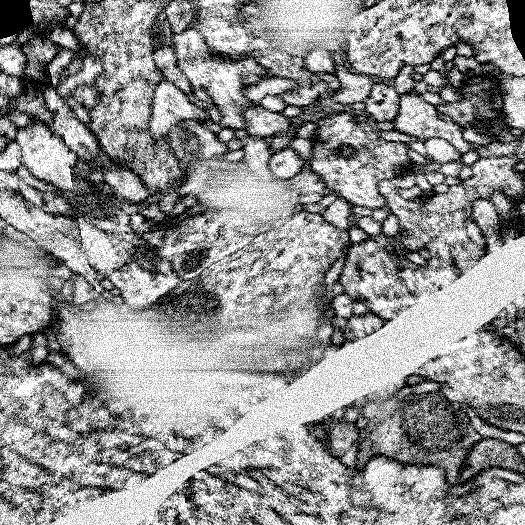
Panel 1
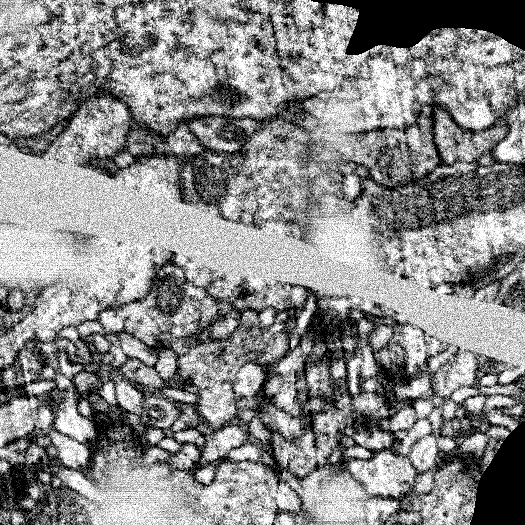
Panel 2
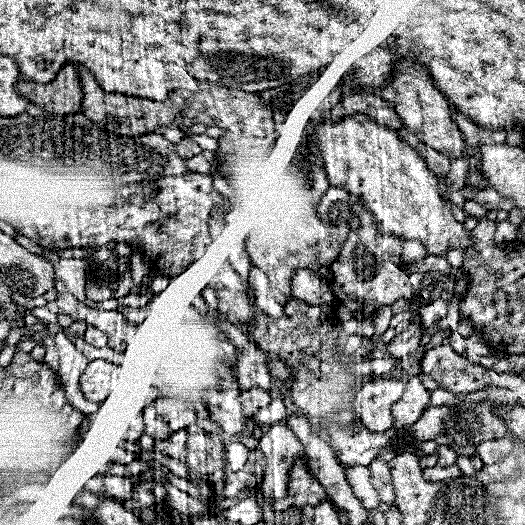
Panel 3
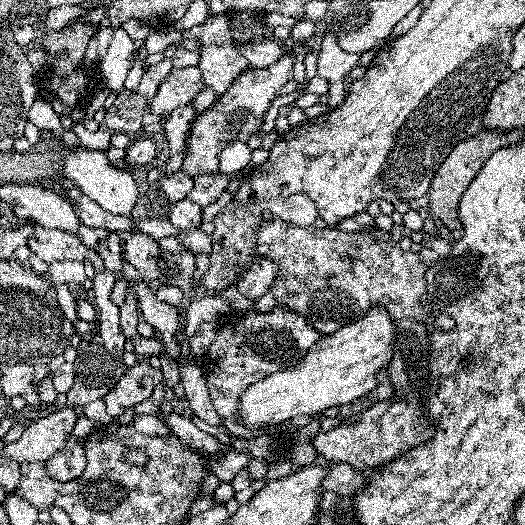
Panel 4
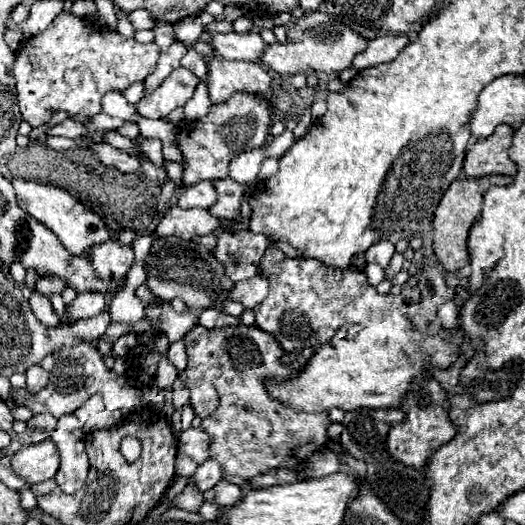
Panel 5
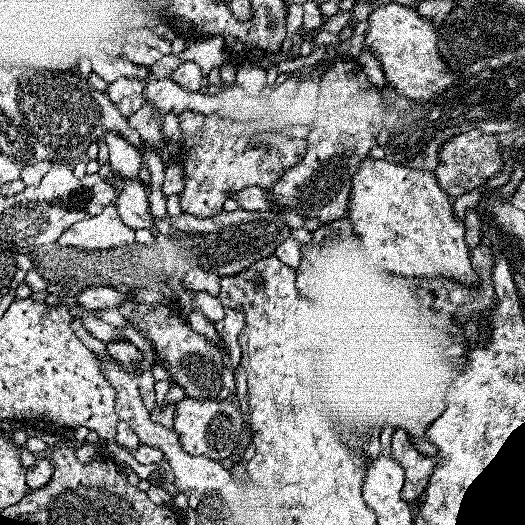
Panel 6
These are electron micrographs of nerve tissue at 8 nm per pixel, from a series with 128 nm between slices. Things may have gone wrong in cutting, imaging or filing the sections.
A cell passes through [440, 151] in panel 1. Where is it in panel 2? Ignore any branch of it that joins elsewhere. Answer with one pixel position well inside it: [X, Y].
[423, 454]

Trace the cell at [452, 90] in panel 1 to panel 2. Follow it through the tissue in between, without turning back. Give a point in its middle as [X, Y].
[412, 519]

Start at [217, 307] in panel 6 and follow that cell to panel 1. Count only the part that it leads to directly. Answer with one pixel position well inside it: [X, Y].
[354, 87]

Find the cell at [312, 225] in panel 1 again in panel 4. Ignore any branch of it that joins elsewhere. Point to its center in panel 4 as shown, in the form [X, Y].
[335, 278]

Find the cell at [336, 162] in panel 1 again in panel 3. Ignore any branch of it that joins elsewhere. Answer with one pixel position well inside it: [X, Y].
[228, 413]

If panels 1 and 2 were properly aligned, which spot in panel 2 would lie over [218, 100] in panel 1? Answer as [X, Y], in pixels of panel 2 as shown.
[195, 448]

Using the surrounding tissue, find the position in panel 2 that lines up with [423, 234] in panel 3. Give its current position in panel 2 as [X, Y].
[85, 294]

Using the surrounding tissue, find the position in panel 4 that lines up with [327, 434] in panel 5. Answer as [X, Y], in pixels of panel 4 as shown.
[319, 425]

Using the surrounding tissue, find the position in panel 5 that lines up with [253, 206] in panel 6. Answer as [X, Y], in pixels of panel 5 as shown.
[205, 324]

